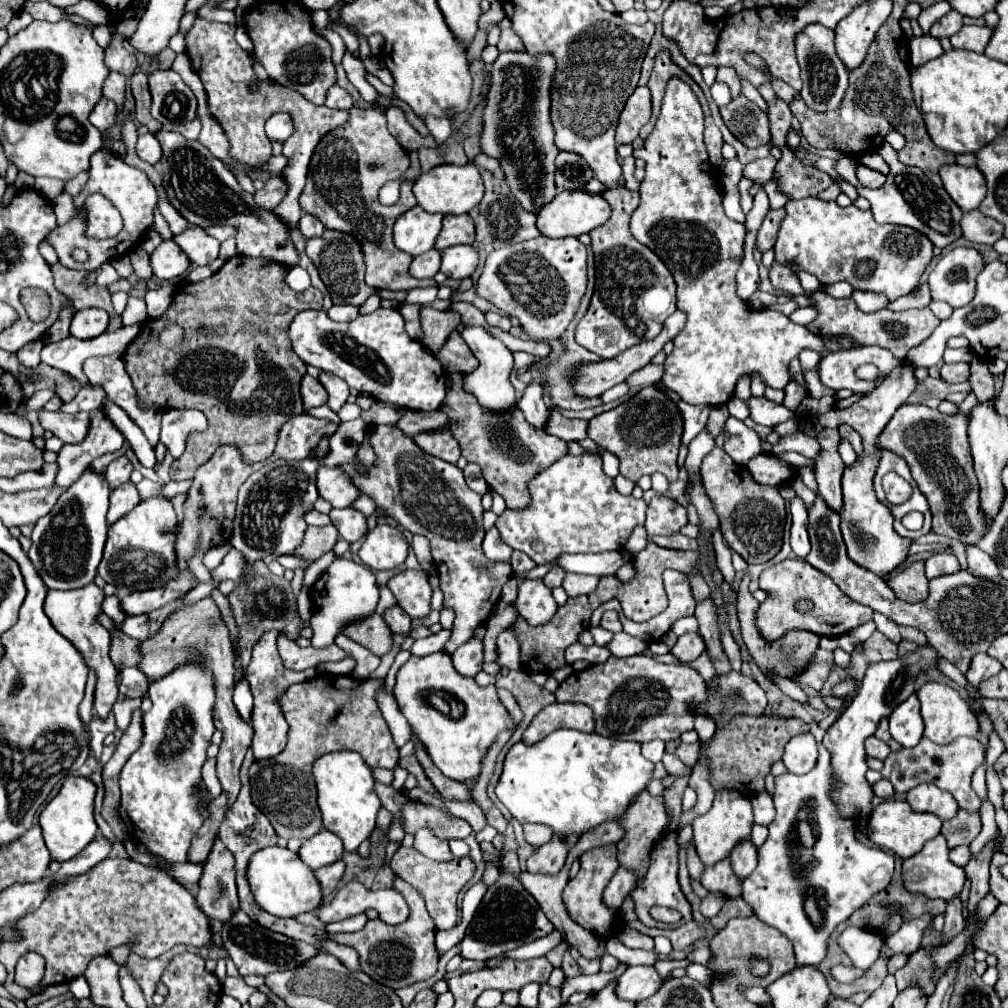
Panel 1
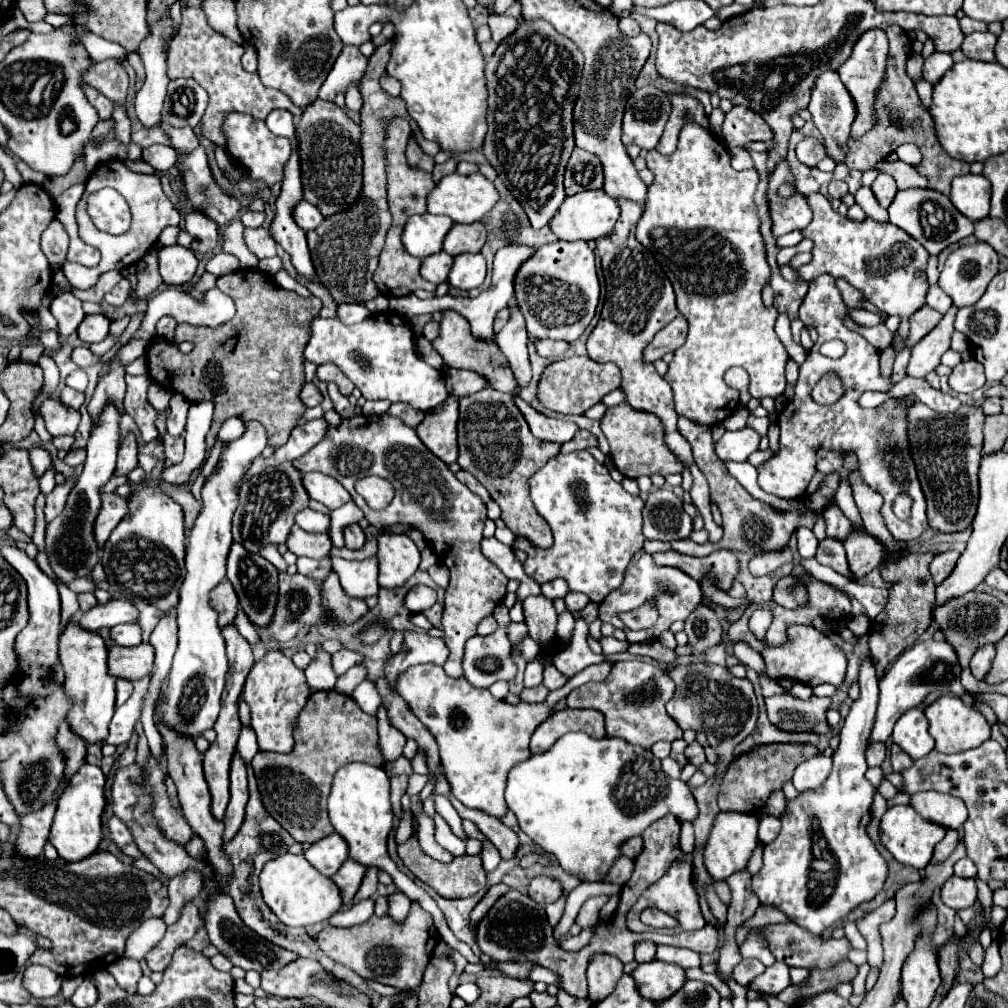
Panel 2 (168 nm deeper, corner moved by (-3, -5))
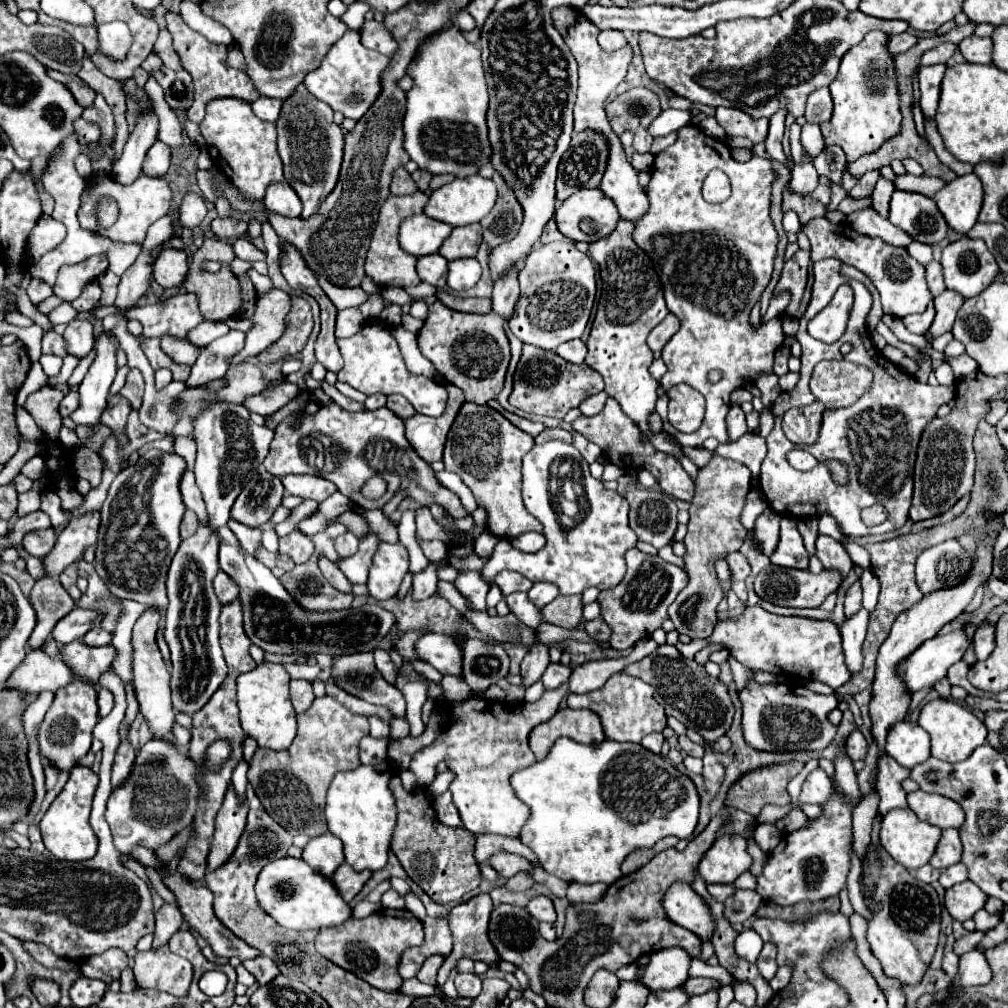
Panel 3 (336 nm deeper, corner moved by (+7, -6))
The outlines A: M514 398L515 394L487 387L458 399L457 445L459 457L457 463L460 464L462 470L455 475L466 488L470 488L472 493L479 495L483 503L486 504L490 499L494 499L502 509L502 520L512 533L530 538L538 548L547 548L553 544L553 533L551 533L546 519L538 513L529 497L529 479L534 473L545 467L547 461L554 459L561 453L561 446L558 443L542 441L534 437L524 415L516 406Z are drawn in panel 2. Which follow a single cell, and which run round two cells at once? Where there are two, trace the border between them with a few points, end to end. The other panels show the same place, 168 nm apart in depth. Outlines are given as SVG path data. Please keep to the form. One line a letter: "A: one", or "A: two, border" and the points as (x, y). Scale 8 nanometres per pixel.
A: two, border (462, 470), (470, 472), (487, 490), (491, 498)

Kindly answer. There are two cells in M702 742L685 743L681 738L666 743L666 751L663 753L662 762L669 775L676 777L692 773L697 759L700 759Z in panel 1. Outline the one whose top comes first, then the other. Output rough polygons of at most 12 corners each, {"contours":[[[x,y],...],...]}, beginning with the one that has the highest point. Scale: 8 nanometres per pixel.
{"contours":[[[681,738],[666,743],[666,751],[693,767],[700,759],[702,742]],[[663,753],[662,762],[669,775],[678,777],[692,773],[678,756]]]}

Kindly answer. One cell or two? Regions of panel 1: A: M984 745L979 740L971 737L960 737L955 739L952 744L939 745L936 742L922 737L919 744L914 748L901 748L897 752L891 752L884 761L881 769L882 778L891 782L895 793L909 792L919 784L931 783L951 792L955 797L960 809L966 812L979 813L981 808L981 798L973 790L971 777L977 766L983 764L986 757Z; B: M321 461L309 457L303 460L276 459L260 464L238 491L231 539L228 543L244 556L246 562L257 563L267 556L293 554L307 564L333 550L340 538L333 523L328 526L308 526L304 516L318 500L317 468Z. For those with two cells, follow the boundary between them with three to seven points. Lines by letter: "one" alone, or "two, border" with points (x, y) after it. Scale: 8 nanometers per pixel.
A: one
B: two, border (308, 526), (302, 535), (301, 542), (293, 553)

